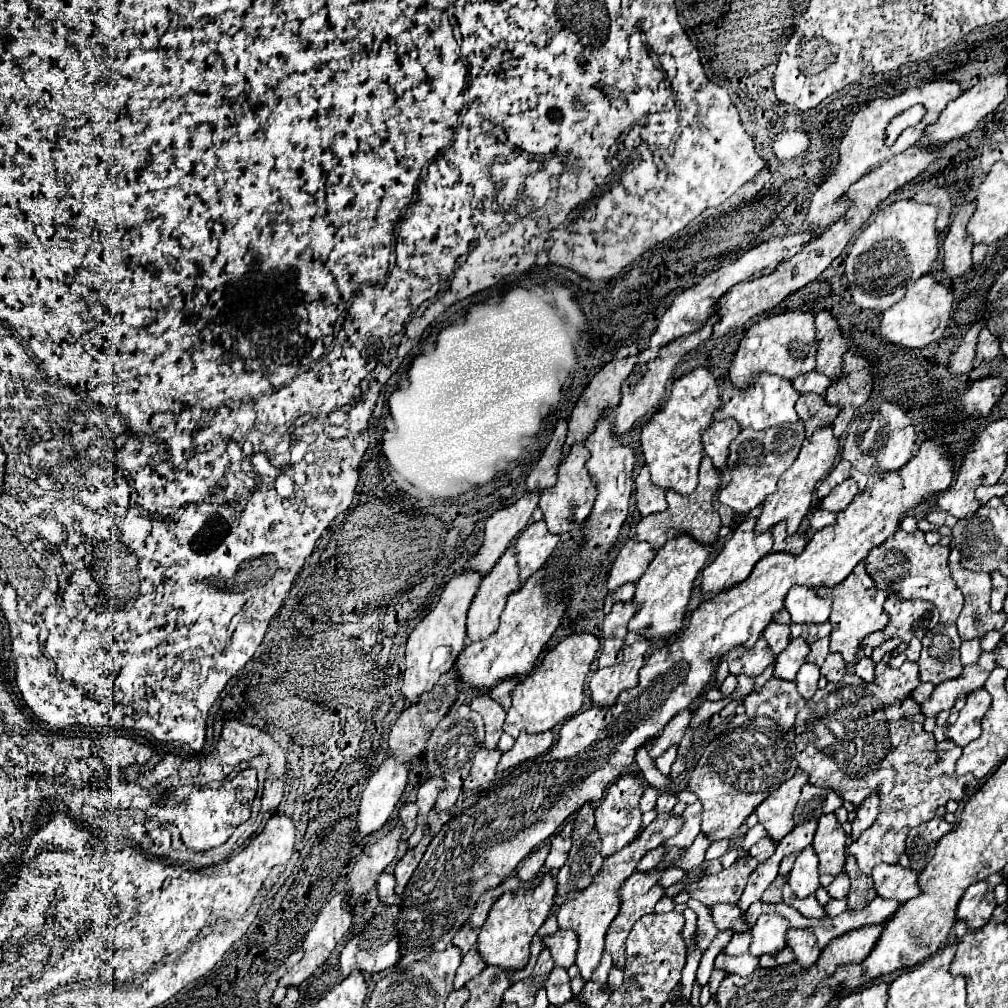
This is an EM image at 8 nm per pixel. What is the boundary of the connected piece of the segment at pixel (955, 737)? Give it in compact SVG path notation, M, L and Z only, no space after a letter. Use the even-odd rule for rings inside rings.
M985 689L971 691L965 707L959 711L959 719L953 725L947 725L945 737L951 739L957 747L967 747L973 739L981 737L981 719L989 709L991 695Z

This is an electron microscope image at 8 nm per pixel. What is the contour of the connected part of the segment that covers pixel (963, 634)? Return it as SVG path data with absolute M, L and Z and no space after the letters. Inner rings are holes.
M951 551L951 573L959 589L965 593L965 607L957 619L957 629L961 639L981 639L989 631L1001 631L1007 621L1007 613L993 613L989 609L991 595L991 575L975 573L959 565L959 551Z

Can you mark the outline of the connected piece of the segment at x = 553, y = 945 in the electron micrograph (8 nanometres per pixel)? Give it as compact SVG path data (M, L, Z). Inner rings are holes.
M557 931L543 939L543 943L551 949L555 965L569 969L577 957L577 935L573 931Z

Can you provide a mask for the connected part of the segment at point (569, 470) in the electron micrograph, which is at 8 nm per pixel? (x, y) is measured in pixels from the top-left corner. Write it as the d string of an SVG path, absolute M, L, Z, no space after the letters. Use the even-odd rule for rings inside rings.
M575 443L571 447L571 451L561 459L557 485L553 485L549 489L543 489L543 493L541 493L539 507L545 515L549 531L553 531L555 535L563 535L567 531L577 529L589 517L589 511L593 509L593 495L597 495L597 487L595 487L587 467L585 467L587 459L589 459L589 451L585 449L585 445Z

